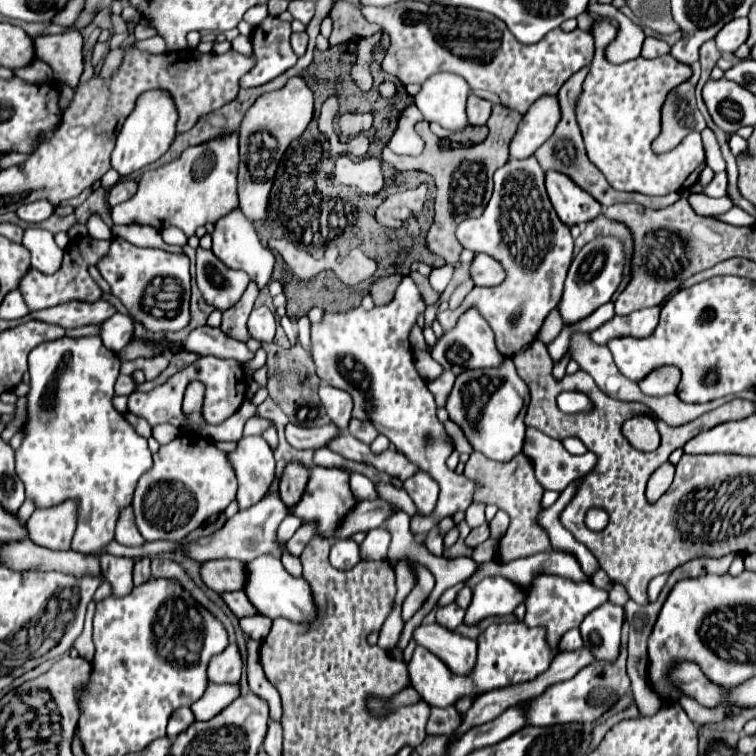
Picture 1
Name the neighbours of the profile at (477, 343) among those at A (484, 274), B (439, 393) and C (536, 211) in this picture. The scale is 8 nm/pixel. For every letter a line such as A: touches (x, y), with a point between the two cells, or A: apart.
A: apart
B: touches (450, 371)
C: touches (486, 322)

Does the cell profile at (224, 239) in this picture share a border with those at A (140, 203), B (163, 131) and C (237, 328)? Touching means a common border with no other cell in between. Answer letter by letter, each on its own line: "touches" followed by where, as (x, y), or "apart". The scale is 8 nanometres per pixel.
A: touches (225, 214)
B: apart
C: touches (255, 283)

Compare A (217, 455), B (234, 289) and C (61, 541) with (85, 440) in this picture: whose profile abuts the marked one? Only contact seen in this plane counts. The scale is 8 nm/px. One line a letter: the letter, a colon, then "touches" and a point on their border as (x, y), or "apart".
A: touches (140, 477)
B: apart
C: touches (77, 513)

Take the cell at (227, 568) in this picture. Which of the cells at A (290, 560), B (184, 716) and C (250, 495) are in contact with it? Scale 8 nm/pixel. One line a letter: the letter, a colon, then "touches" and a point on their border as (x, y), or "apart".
A: apart
B: apart
C: apart

